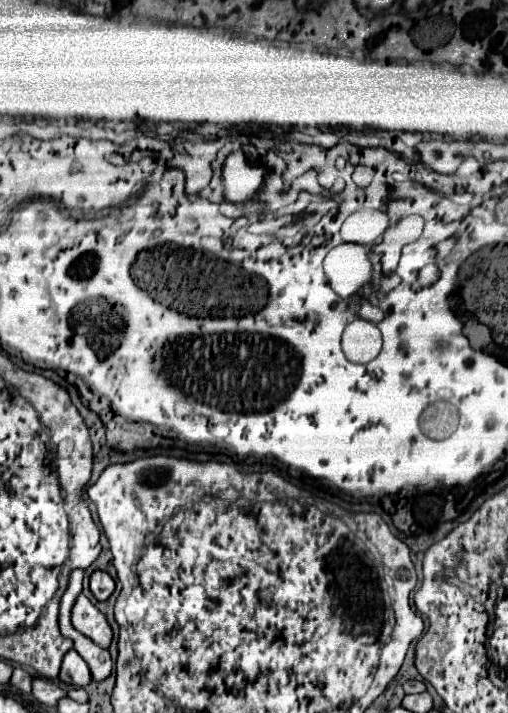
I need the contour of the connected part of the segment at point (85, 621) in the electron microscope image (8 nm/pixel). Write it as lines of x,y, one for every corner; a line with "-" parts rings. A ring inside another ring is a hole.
85,594
77,596
77,602
71,610
71,624
75,630
91,638
97,646
107,648
111,644
111,628
105,620
105,616
87,600

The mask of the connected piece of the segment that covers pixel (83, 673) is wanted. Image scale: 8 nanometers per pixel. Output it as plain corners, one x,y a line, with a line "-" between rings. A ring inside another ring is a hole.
69,650
65,654
61,672
59,672
59,680
63,680
65,684
71,684
71,686
87,686
91,682
91,672
89,672
85,660
75,650

